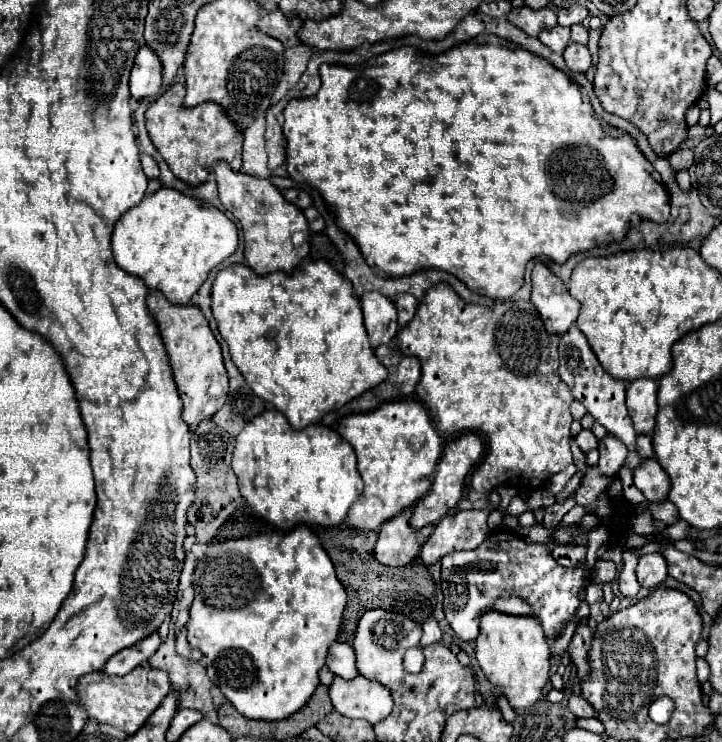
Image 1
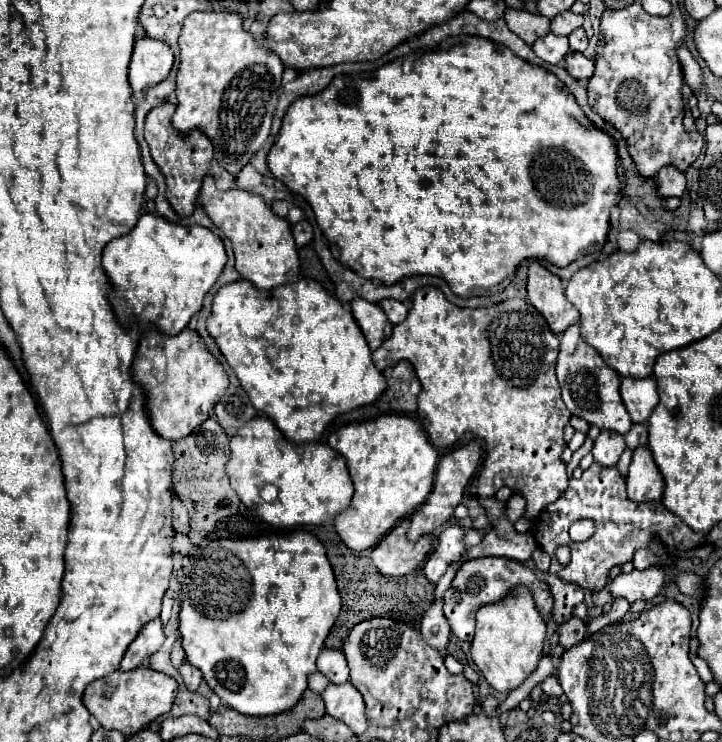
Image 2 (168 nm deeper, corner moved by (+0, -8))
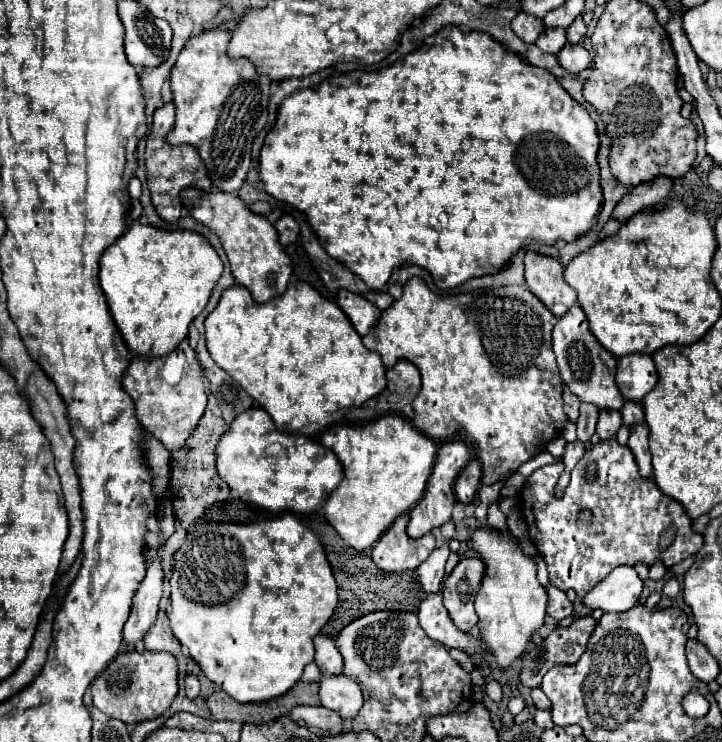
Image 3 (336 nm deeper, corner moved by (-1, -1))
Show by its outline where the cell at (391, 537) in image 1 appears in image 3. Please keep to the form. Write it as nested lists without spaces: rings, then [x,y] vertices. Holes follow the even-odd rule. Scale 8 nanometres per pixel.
[[[407,513],[397,517],[395,523],[387,529],[387,533],[375,543],[371,557],[379,569],[389,573],[413,571],[435,549],[433,533],[427,533],[421,539],[411,539],[405,533],[407,523],[409,523]]]

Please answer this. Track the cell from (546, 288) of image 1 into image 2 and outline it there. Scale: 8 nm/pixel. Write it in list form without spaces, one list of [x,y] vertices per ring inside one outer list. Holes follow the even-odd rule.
[[[532,262],[528,268],[528,302],[546,318],[556,334],[562,334],[570,324],[578,324],[580,320],[580,312],[564,296],[560,278],[538,262]]]

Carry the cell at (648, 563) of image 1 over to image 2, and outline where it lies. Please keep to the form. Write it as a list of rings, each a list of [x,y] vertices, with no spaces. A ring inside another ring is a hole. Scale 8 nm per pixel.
[[[650,566],[646,570],[632,570],[630,574],[618,574],[610,582],[610,592],[614,598],[626,598],[628,602],[652,600],[664,584],[664,568]]]

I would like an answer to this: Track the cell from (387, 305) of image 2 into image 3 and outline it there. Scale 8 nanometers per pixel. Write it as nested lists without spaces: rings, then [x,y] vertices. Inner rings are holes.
[[[369,291],[369,293],[365,293],[365,297],[367,297],[373,305],[377,305],[381,311],[387,309],[387,307],[393,303],[393,297],[391,297],[387,291]]]

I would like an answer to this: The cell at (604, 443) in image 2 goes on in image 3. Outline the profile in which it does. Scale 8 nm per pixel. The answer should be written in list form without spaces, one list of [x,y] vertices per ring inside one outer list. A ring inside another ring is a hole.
[[[601,409],[599,411],[599,421],[597,421],[597,435],[601,439],[611,439],[619,431],[621,423],[623,423],[621,413],[611,413],[611,411]]]

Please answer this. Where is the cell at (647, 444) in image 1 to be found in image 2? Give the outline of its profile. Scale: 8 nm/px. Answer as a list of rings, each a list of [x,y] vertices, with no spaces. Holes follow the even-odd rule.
[[[632,424],[630,432],[624,436],[624,440],[626,440],[626,446],[630,450],[646,446],[648,444],[648,428],[646,428],[646,424]]]

